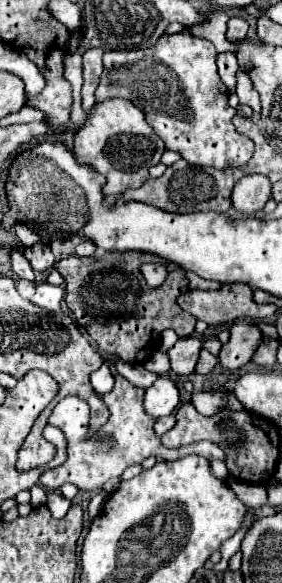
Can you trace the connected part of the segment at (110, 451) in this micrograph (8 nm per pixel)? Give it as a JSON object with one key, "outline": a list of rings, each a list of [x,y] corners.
{"outline":[[[119,373],[115,375],[115,387],[109,393],[99,394],[107,406],[109,419],[107,423],[93,435],[89,435],[89,407],[79,397],[65,397],[53,409],[49,423],[59,427],[67,439],[67,459],[63,465],[55,469],[45,469],[39,477],[39,485],[45,491],[57,491],[65,483],[73,483],[81,491],[97,491],[107,479],[119,477],[127,467],[141,463],[149,455],[157,457],[159,461],[177,461],[185,455],[201,455],[205,459],[223,459],[225,453],[215,443],[199,441],[179,449],[167,449],[161,445],[161,439],[153,431],[155,419],[143,413],[143,389],[131,385]]]}

